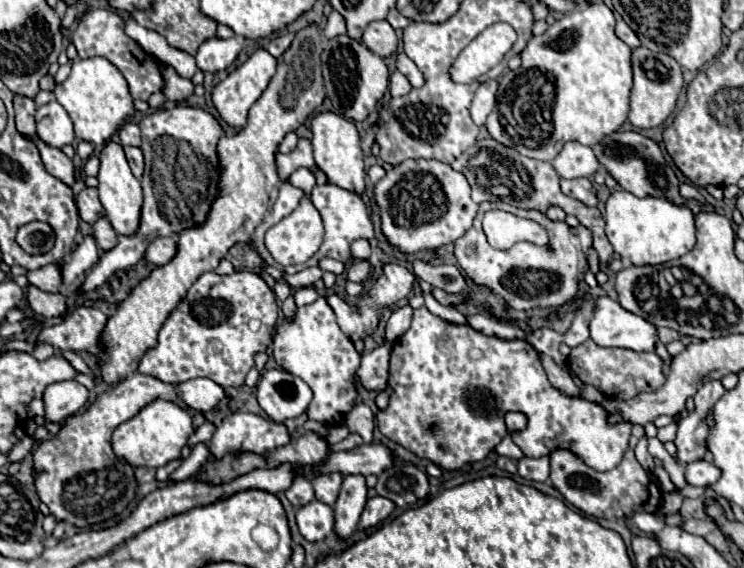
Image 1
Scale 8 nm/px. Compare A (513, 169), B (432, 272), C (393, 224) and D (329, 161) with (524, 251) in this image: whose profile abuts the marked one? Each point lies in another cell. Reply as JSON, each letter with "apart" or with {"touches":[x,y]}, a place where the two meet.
{"A":{"touches":[514,205]},"B":{"touches":[462,273]},"C":{"touches":[469,226]},"D":"apart"}

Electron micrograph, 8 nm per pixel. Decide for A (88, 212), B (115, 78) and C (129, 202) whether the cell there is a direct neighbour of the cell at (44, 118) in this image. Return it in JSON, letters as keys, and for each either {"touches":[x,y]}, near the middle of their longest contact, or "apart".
{"A":"apart","B":{"touches":[68,116]},"C":"apart"}

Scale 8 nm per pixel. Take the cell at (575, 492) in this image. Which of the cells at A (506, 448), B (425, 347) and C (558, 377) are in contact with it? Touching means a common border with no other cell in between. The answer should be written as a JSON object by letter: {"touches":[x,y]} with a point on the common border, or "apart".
{"A":"apart","B":{"touches":[587,464]},"C":"apart"}

